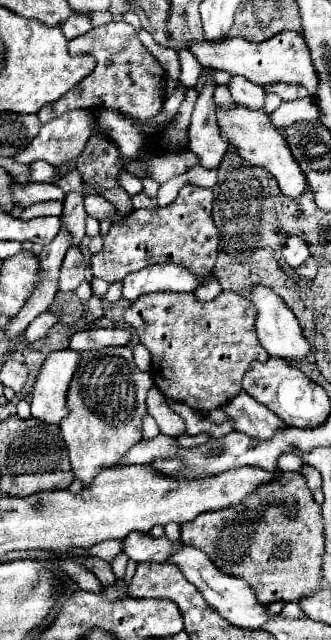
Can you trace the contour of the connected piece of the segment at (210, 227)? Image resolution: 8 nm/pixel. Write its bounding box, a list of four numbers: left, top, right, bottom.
[91,183,219,283]

